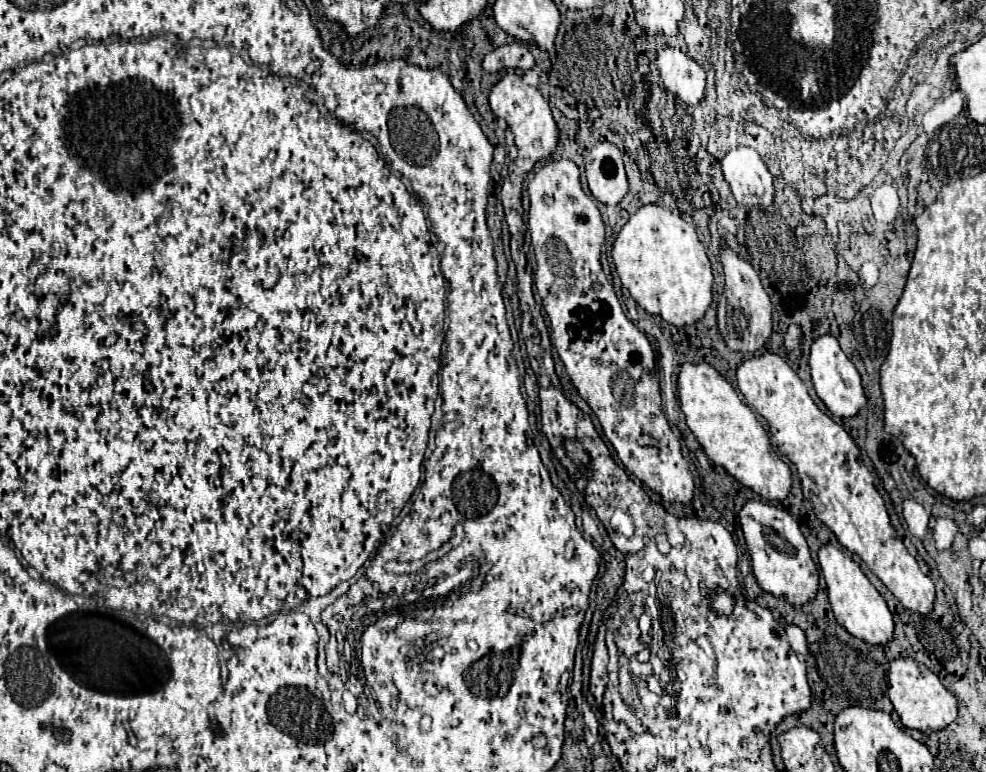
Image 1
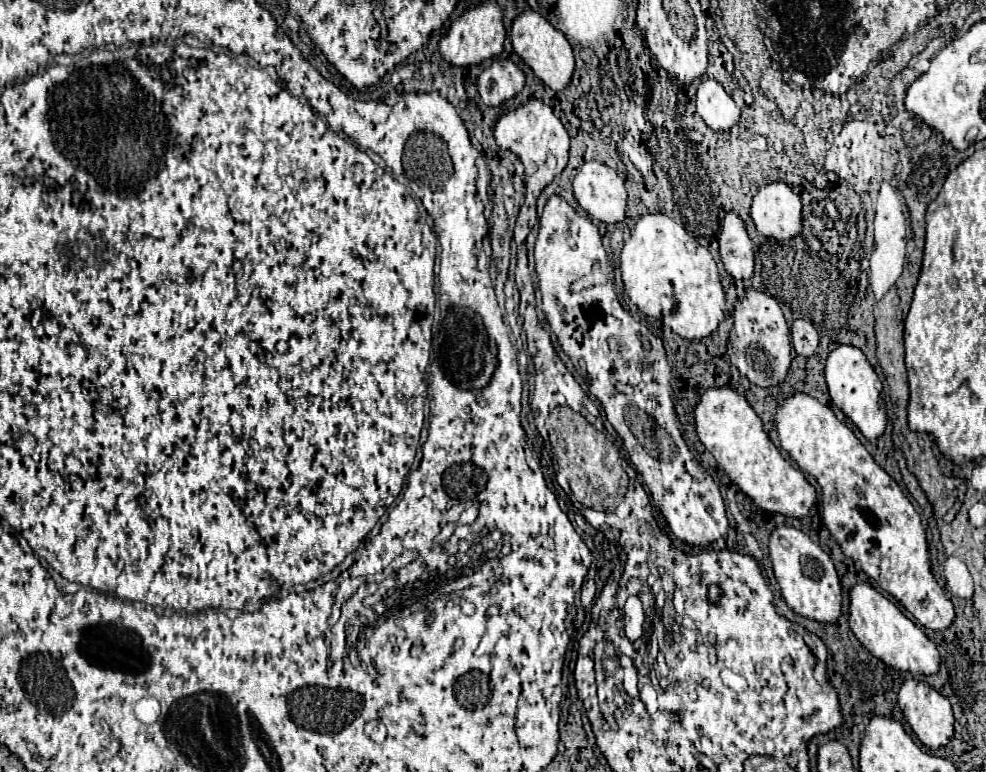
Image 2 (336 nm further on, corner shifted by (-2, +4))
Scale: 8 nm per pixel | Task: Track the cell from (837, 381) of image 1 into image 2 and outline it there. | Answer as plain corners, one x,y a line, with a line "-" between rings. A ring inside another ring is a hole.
838,345
834,351
830,351
826,359
824,375
826,375
826,385
832,403
860,429
860,433
868,441
880,437
886,429
886,411
884,407
880,407
882,383
876,371
872,369
872,365
868,363
868,359
864,357
864,353
852,345

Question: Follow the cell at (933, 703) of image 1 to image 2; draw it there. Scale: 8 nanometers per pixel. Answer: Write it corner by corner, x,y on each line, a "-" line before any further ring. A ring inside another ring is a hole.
908,679
904,681
904,685
898,691
898,705
908,721
908,725
912,727
912,731
916,733
916,737
930,749
938,749
948,745
948,741
952,739
954,733
954,717
952,717
952,707
950,701
940,695
934,687
930,687
924,681
914,681

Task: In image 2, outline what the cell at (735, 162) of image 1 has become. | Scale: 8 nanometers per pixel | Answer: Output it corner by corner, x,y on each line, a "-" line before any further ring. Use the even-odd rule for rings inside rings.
782,181
758,189
752,199
750,215
764,237
774,237
778,241
796,237
802,227
802,203

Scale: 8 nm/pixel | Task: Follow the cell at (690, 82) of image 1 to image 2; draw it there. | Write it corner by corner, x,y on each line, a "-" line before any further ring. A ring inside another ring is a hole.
702,79
696,93
696,107
698,115
714,131
730,129
740,117
736,103
716,79

